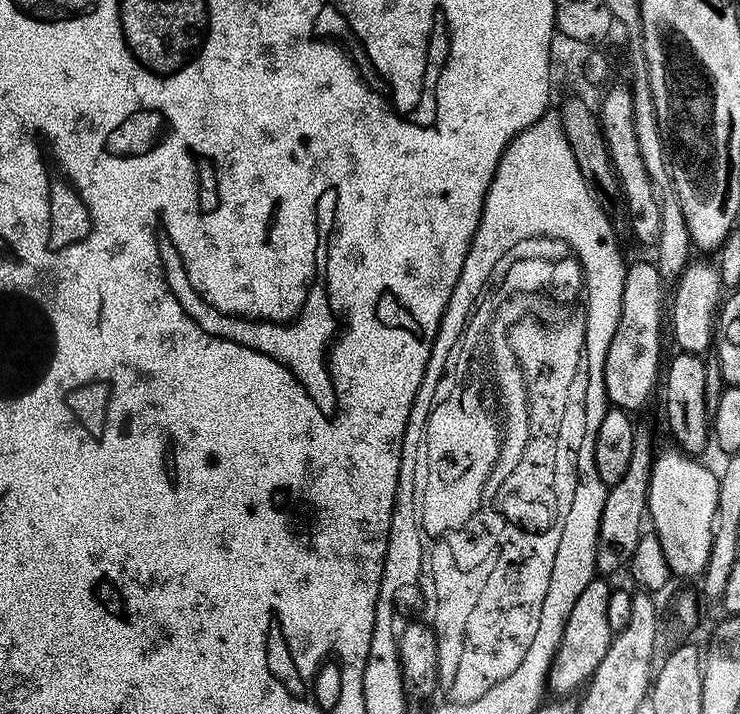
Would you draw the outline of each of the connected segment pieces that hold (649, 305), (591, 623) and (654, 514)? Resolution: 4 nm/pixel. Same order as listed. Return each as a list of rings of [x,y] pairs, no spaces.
[[[651,259],[640,260],[637,264],[629,263],[624,273],[624,289],[622,290],[622,314],[618,318],[618,326],[614,330],[614,338],[610,338],[610,350],[606,354],[606,366],[604,367],[604,391],[607,392],[609,401],[615,407],[625,410],[633,410],[632,408],[640,408],[652,396],[652,391],[657,391],[658,385],[662,380],[662,360],[660,364],[660,306],[666,302],[666,285],[659,272],[656,269],[655,263]]]
[[[594,578],[578,594],[574,606],[570,610],[570,618],[566,618],[566,626],[562,630],[560,645],[556,656],[552,660],[552,668],[548,671],[547,687],[556,691],[560,698],[567,697],[568,692],[583,689],[593,674],[598,670],[598,662],[606,658],[606,650],[610,650],[610,642],[613,633],[610,630],[610,622],[606,619],[606,609],[610,607],[610,594],[613,589],[609,581],[604,578]]]
[[[683,450],[675,451],[661,456],[659,453],[652,461],[647,515],[661,540],[671,575],[700,578],[710,558],[720,481],[715,471],[712,473],[706,465],[696,461],[699,459]]]

